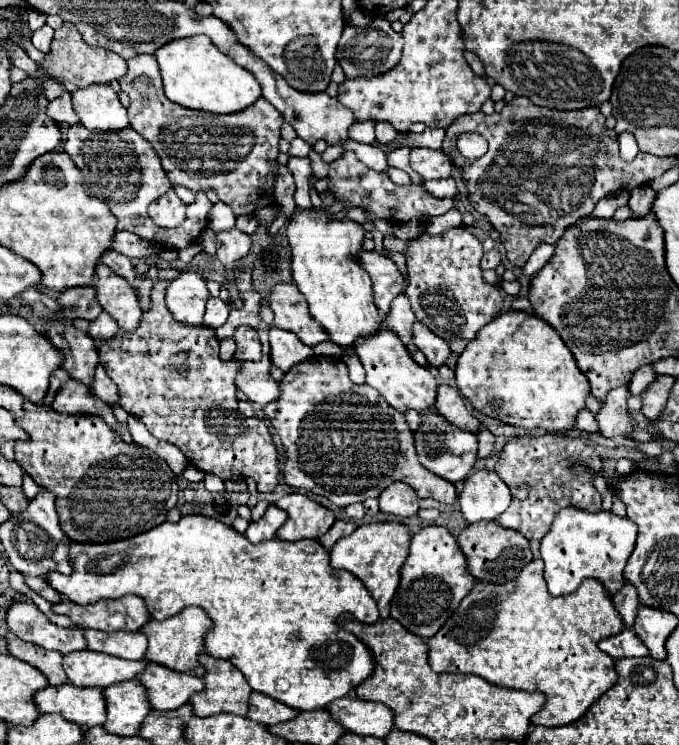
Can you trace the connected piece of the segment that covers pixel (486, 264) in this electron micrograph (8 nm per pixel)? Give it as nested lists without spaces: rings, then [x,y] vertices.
[[[498,250],[484,252],[484,256],[482,256],[482,260],[480,260],[480,268],[482,268],[482,270],[494,270],[498,264],[500,264],[500,252],[498,252]]]

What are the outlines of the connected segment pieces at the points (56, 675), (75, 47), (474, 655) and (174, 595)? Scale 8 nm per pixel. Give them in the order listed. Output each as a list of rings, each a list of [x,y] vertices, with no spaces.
[[[12,632],[6,634],[6,642],[8,642],[8,652],[12,656],[28,662],[36,670],[40,670],[48,678],[50,686],[60,686],[60,684],[68,682],[64,668],[62,668],[62,654],[60,652],[50,652],[50,650],[44,650],[36,644],[24,642],[18,636],[14,636]]]
[[[64,22],[58,30],[55,30],[54,40],[52,40],[52,46],[50,46],[50,52],[48,54],[36,50],[32,46],[32,42],[30,42],[28,36],[18,34],[16,38],[18,38],[18,46],[26,48],[28,56],[38,66],[42,66],[42,70],[50,76],[50,80],[60,82],[66,92],[74,92],[78,88],[86,88],[86,86],[92,86],[92,84],[110,84],[112,80],[120,80],[126,74],[126,60],[124,58],[120,58],[112,50],[88,46],[80,38],[80,32],[76,30],[76,26],[72,26],[68,22]]]
[[[534,560],[516,580],[508,584],[494,586],[476,582],[452,618],[448,618],[448,622],[426,640],[428,664],[434,672],[472,672],[496,686],[514,690],[538,690],[546,694],[546,702],[544,708],[532,716],[532,724],[556,728],[576,722],[592,706],[592,702],[600,698],[600,694],[616,684],[618,674],[614,670],[614,660],[598,648],[598,642],[618,634],[622,628],[622,618],[614,610],[612,600],[600,582],[584,580],[576,592],[556,598],[546,588],[542,560]]]
[[[182,516],[178,522],[164,522],[164,524],[152,528],[152,530],[148,530],[144,534],[138,534],[138,536],[132,536],[132,538],[126,538],[126,540],[120,540],[120,542],[106,542],[106,544],[78,544],[78,542],[70,542],[70,564],[74,568],[74,572],[70,576],[64,576],[60,572],[48,572],[46,582],[52,588],[60,590],[60,594],[66,596],[74,604],[92,604],[92,602],[96,602],[100,598],[120,598],[120,596],[126,596],[126,594],[136,594],[136,596],[140,596],[146,602],[146,606],[150,610],[150,616],[154,620],[170,618],[170,616],[178,614],[186,606],[200,606],[200,608],[204,608],[206,614],[214,622],[212,630],[204,636],[206,654],[210,654],[214,658],[230,660],[244,674],[246,682],[250,684],[250,688],[254,692],[266,694],[266,696],[270,696],[270,698],[274,698],[274,700],[278,700],[278,702],[282,702],[282,704],[286,704],[290,708],[296,708],[296,710],[318,710],[318,708],[324,708],[332,700],[346,696],[350,690],[354,690],[358,684],[362,684],[372,674],[372,670],[374,670],[372,656],[368,654],[364,644],[354,634],[342,630],[336,624],[336,616],[340,616],[342,612],[352,612],[358,620],[374,624],[380,618],[376,602],[372,600],[368,590],[364,586],[360,586],[356,576],[352,576],[350,572],[344,572],[344,570],[334,570],[330,566],[328,552],[320,546],[318,540],[284,542],[284,540],[274,538],[274,540],[268,540],[268,542],[252,544],[252,542],[248,542],[248,538],[244,538],[244,534],[236,532],[234,528],[222,524],[222,522],[214,520],[214,518],[208,518],[208,516]]]

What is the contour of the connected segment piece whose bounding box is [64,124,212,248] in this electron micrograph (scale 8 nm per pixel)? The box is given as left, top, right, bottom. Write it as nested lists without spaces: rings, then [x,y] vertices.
[[[74,124],[66,130],[64,150],[74,160],[74,164],[84,172],[84,180],[90,188],[90,194],[108,204],[110,212],[118,220],[118,230],[128,230],[140,238],[154,242],[162,248],[184,248],[198,242],[200,232],[208,226],[208,210],[212,208],[206,192],[196,194],[196,202],[186,208],[186,220],[178,228],[160,228],[148,216],[148,204],[162,196],[162,184],[170,184],[158,154],[152,144],[144,140],[134,128],[100,132],[88,130],[82,124]]]

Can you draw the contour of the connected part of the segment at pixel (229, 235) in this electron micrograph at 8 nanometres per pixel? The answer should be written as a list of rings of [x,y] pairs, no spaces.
[[[238,228],[216,232],[216,258],[226,268],[236,268],[236,260],[250,250],[250,236]]]

